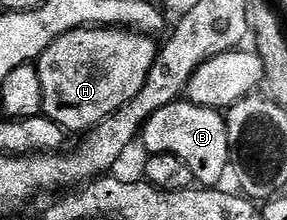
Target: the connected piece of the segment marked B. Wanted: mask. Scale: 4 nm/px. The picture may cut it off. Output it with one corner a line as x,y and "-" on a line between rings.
186,101
170,103
149,117
141,132
150,154
173,153
193,169
196,184
211,189
223,179
227,166
233,163
233,144
227,131
226,118
214,107
198,107

